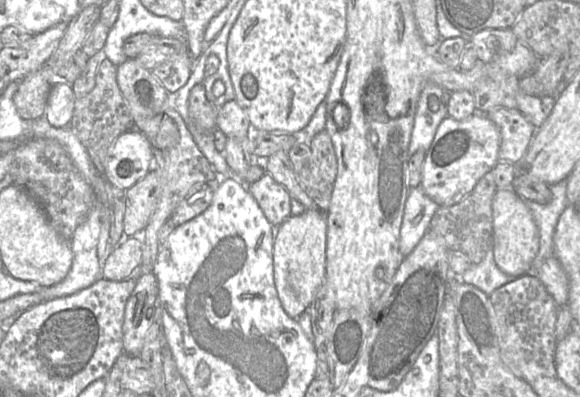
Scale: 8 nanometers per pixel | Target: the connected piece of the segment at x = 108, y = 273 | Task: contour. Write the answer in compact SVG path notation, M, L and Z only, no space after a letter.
M129 238L118 245L105 260L101 277L112 281L128 278L141 264L142 246L139 238Z

